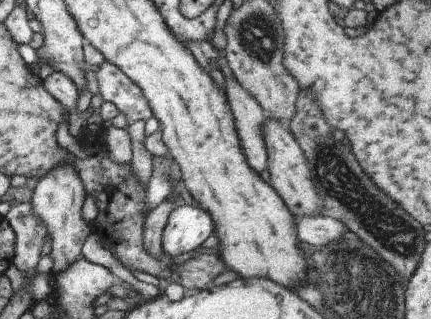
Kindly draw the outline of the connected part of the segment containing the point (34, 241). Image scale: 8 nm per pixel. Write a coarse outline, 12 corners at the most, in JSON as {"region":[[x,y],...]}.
{"region":[[13,202],[4,219],[15,238],[11,263],[33,279],[48,236],[30,202]]}

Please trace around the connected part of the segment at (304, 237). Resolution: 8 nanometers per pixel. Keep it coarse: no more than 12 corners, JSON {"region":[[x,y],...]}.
{"region":[[294,216],[299,241],[331,248],[349,232],[336,218]]}

